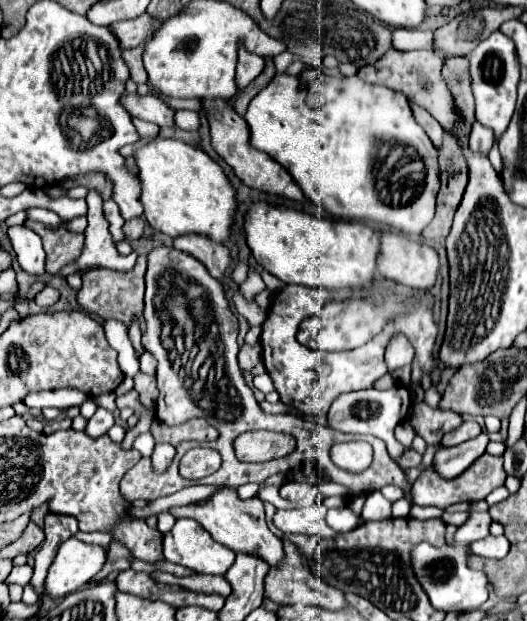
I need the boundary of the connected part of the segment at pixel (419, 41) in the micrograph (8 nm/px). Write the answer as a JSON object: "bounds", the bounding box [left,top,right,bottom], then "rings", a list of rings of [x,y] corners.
{"bounds":[393,28,431,50],"rings":[[[395,28],[393,30],[393,50],[419,50],[427,48],[431,44],[431,30],[405,30],[405,28]]]}

